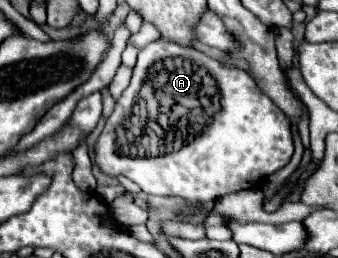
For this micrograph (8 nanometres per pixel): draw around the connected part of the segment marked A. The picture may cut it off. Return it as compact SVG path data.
M159 40L159 42L151 42L145 48L141 48L139 58L137 58L137 66L135 66L135 72L133 72L133 78L131 78L131 84L121 94L121 98L115 102L115 110L107 118L107 124L105 124L103 132L99 134L99 138L95 142L93 164L105 176L117 178L121 174L121 176L129 178L145 194L181 196L181 198L191 200L191 202L209 202L209 200L221 198L225 194L233 194L233 192L239 192L239 190L247 190L247 188L259 186L269 174L273 174L273 172L281 170L285 164L289 164L291 156L293 156L293 136L291 136L287 114L283 114L283 110L279 106L275 106L273 100L261 92L257 82L247 72L243 72L239 68L225 68L221 62L209 58L207 54L203 54L203 52L199 52L195 48L185 48L185 46L179 46L175 42Z

